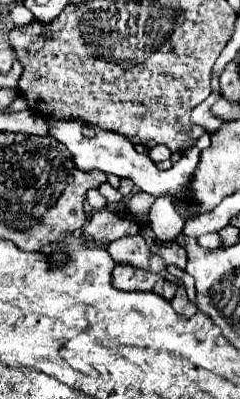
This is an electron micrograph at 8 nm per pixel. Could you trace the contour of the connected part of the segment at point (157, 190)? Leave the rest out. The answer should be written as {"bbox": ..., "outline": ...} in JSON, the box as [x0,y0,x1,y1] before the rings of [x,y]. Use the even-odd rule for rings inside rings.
{"bbox":[48,119,200,201],"outline":[[[82,119],[58,121],[58,123],[48,121],[48,125],[50,125],[50,135],[54,139],[58,139],[64,147],[68,147],[68,151],[72,153],[72,159],[74,159],[74,163],[80,171],[98,169],[98,171],[104,171],[104,173],[114,173],[118,177],[132,179],[138,189],[142,189],[142,191],[146,191],[154,197],[170,195],[174,201],[186,201],[188,199],[190,185],[192,185],[192,179],[194,179],[196,167],[200,163],[200,151],[196,147],[186,149],[182,153],[182,159],[176,161],[172,165],[172,169],[162,171],[154,165],[154,161],[146,153],[136,153],[134,145],[126,137],[122,137],[114,131],[92,127],[88,123],[82,123]]]}

